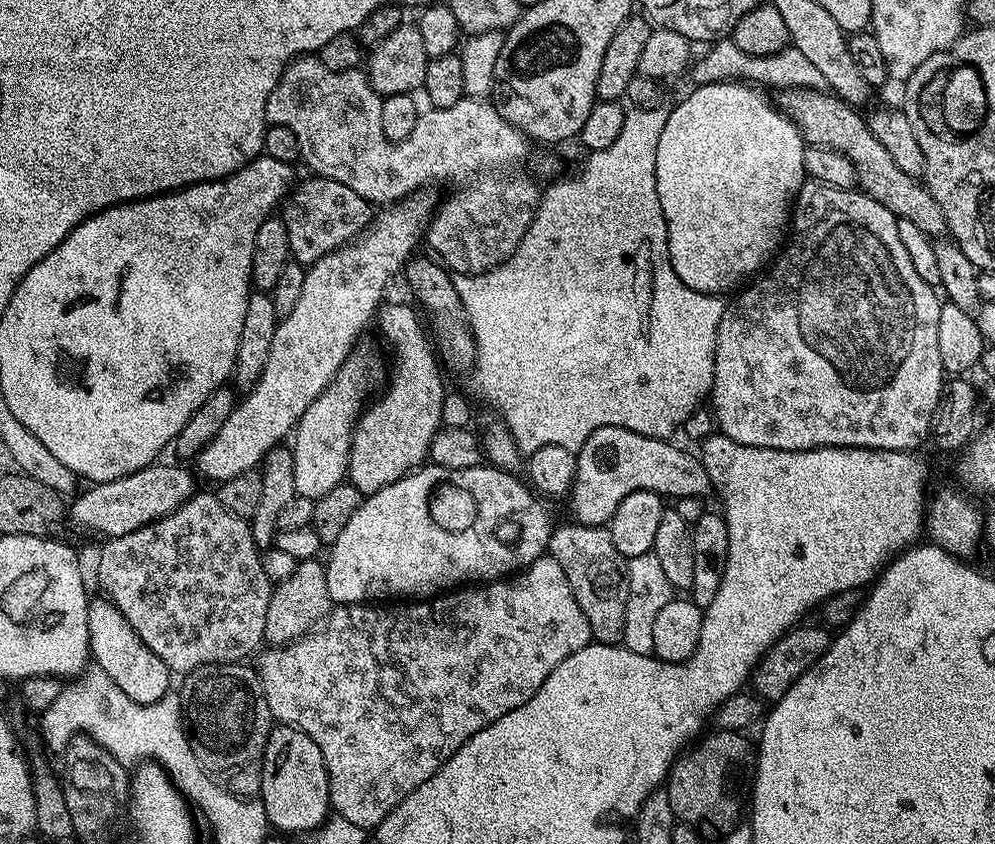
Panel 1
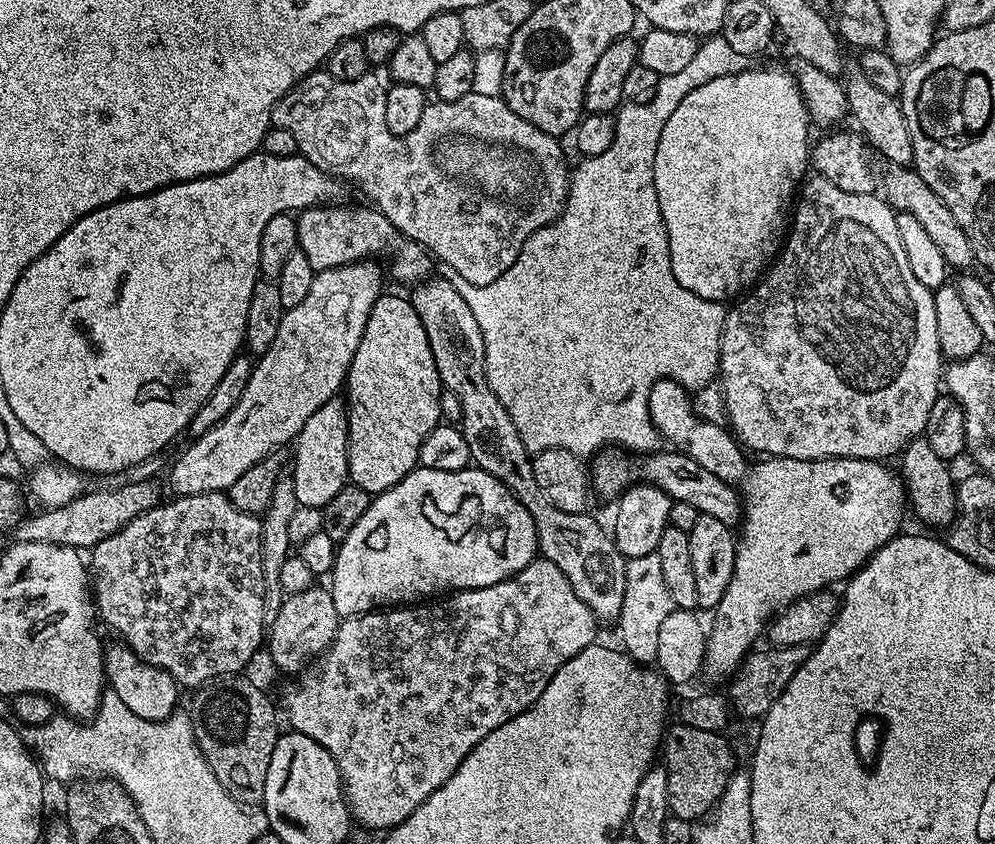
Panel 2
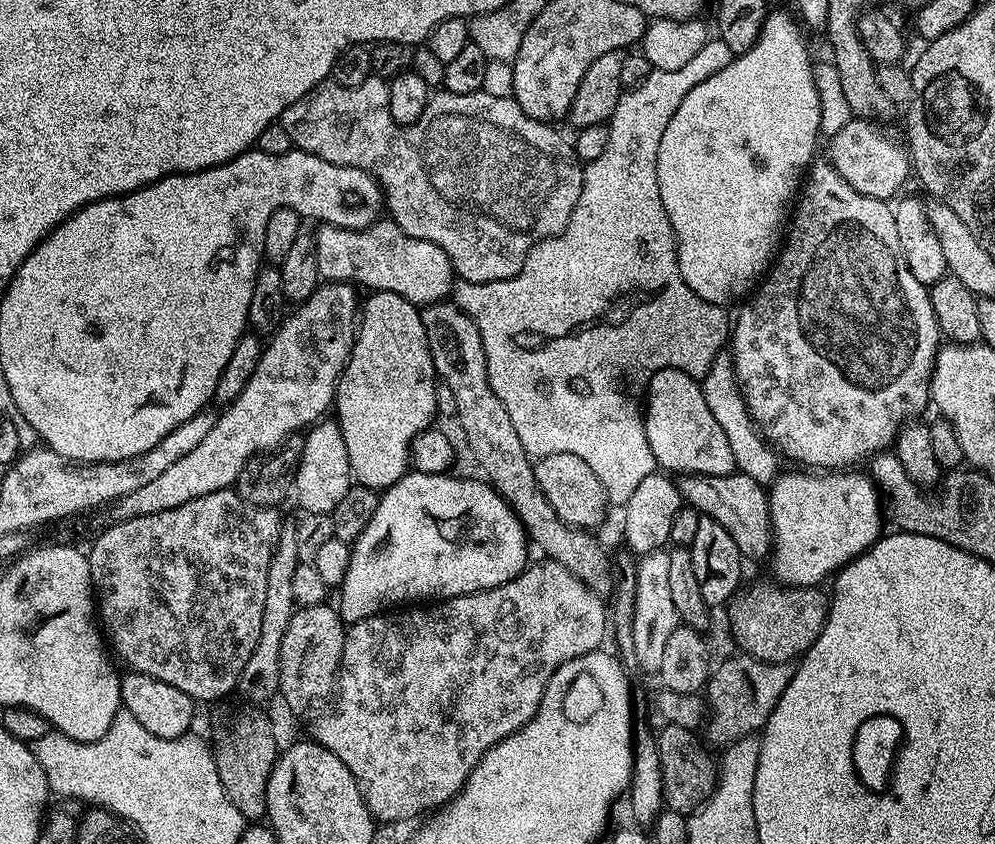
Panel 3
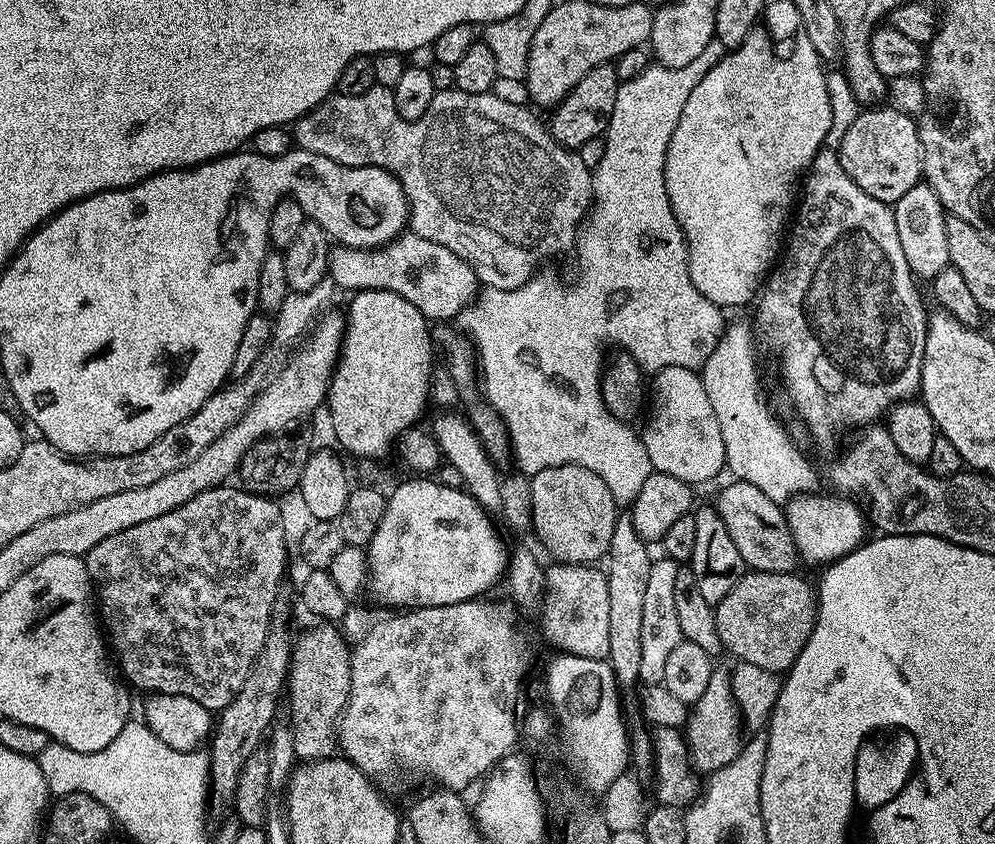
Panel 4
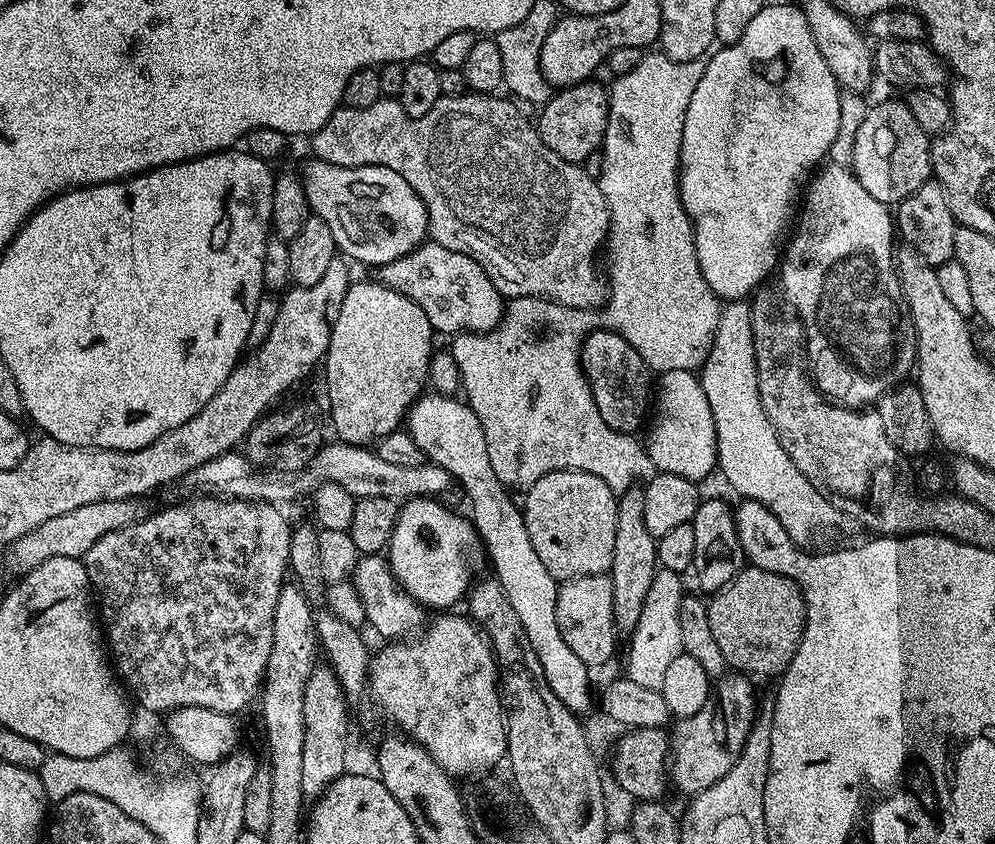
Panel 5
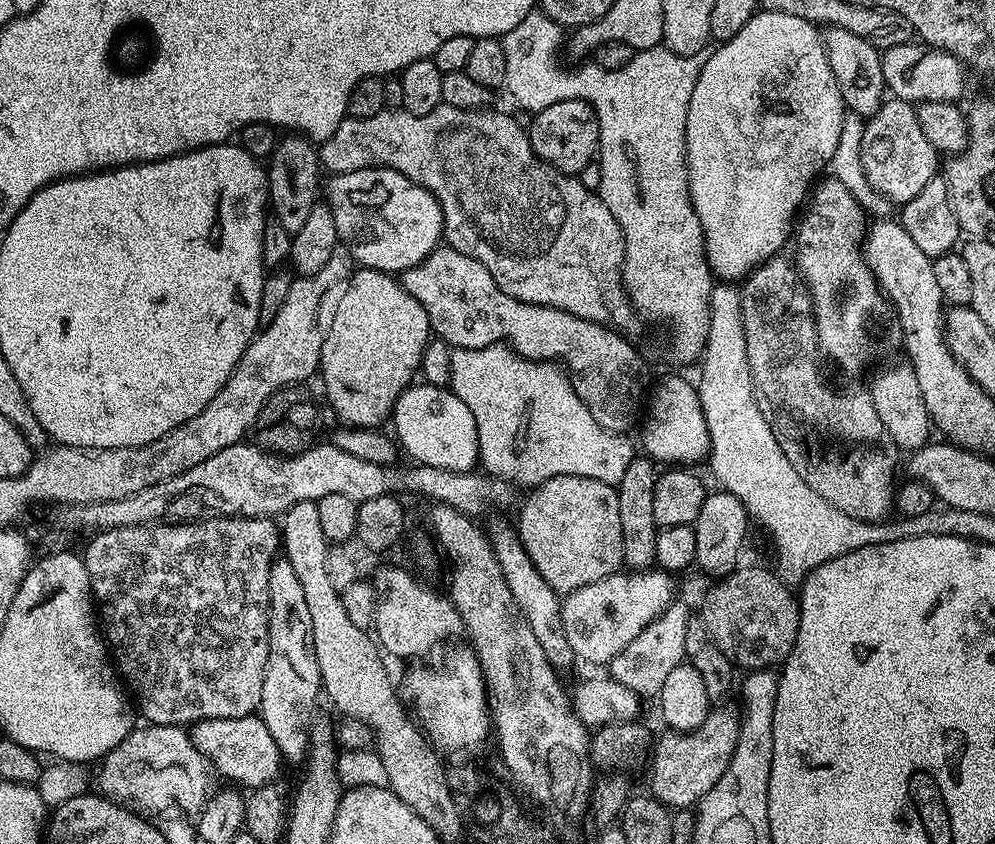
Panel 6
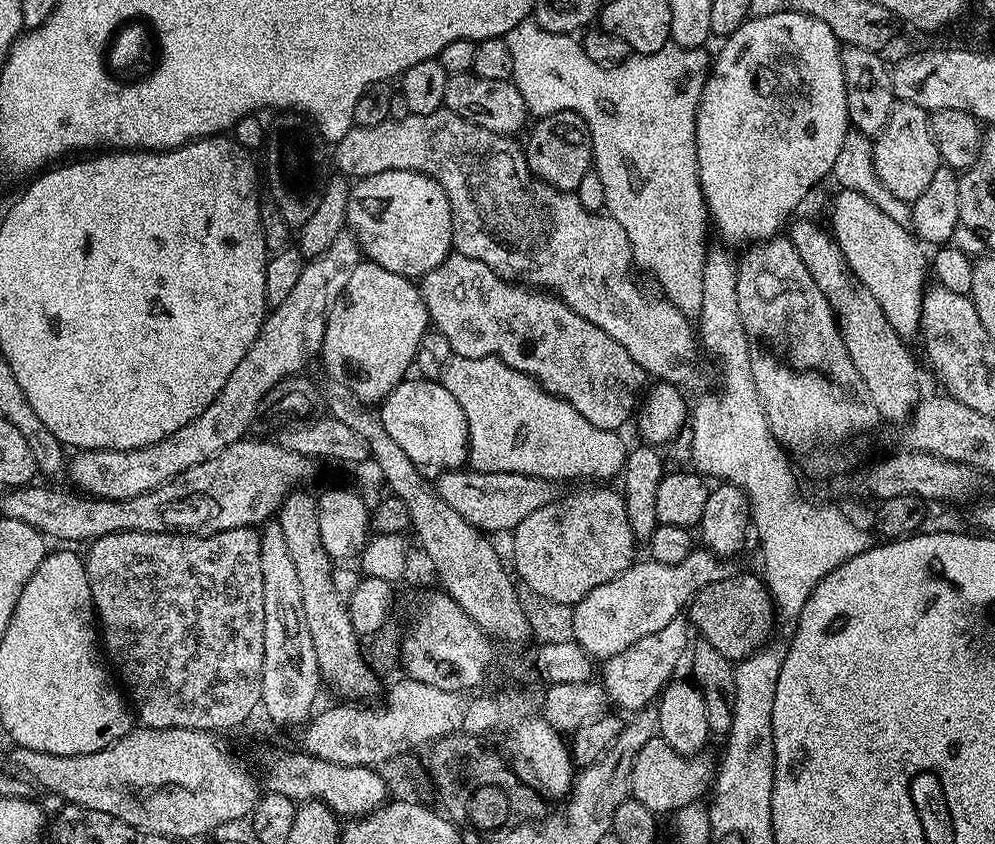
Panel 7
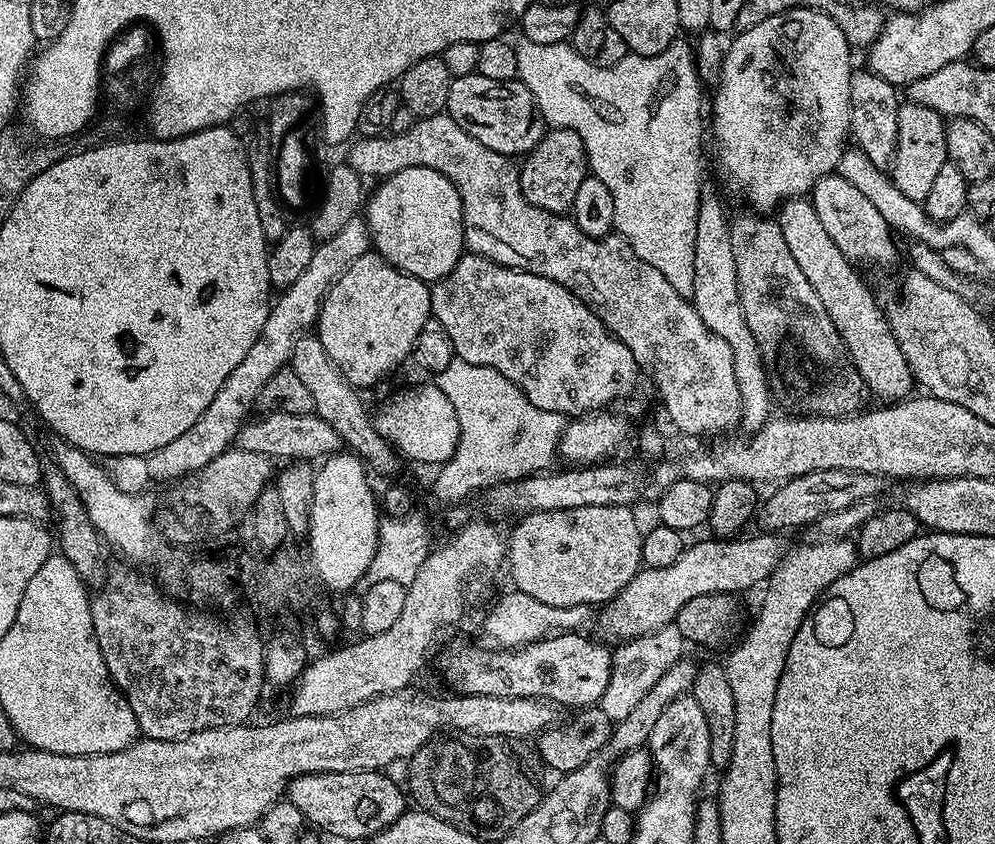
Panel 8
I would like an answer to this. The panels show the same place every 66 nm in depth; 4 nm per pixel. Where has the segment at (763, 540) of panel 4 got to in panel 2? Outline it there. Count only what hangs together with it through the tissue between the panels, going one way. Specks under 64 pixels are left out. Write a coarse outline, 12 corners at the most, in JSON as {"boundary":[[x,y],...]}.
{"boundary":[[616,446],[590,460],[590,484],[619,497],[633,482],[658,486],[701,516],[736,526],[737,485],[682,450],[657,450],[635,464]]}

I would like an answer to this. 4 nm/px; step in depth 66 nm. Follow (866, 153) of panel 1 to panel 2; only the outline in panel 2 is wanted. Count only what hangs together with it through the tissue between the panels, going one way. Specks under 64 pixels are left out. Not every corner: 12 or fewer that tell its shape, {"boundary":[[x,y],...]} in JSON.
{"boundary":[[911,167],[882,172],[882,196],[914,214],[949,269],[971,269],[970,238]]}

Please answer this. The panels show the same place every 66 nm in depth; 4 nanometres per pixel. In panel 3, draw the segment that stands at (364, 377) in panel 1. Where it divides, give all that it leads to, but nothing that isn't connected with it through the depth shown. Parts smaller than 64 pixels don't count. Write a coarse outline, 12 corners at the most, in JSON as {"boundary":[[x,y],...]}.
{"boundary":[[340,425],[303,437],[294,500],[329,515],[354,483]]}

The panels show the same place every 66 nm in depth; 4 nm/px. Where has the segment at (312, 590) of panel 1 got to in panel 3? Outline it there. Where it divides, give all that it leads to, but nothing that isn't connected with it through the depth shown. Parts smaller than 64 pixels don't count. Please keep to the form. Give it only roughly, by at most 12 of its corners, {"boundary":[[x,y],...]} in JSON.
{"boundary":[[331,603],[297,607],[280,651],[292,712],[331,697],[346,625]]}

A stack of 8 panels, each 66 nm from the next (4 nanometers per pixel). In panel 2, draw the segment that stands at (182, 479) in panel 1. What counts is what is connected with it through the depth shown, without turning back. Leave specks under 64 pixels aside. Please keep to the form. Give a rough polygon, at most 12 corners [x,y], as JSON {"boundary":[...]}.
{"boundary":[[157,479],[27,515],[15,543],[88,550],[161,503]]}

